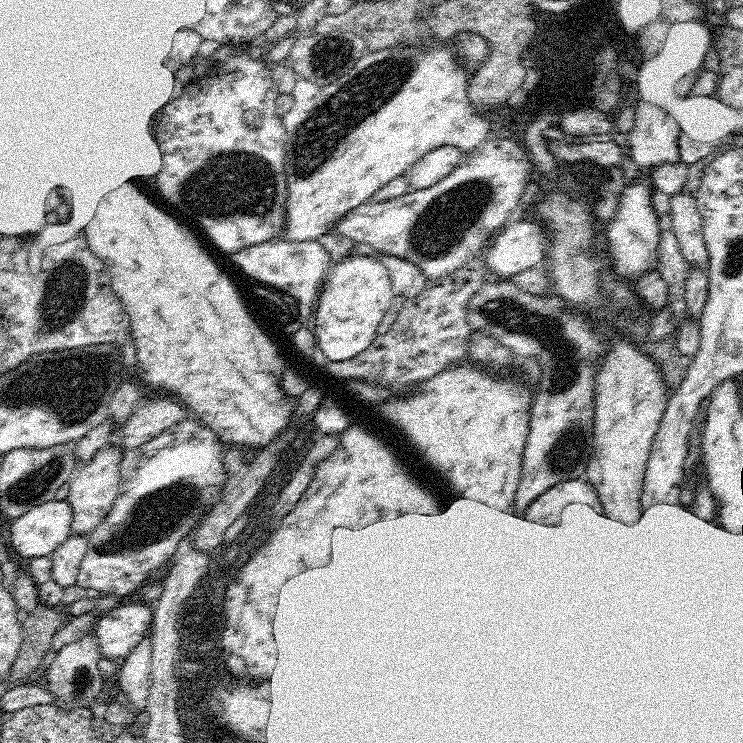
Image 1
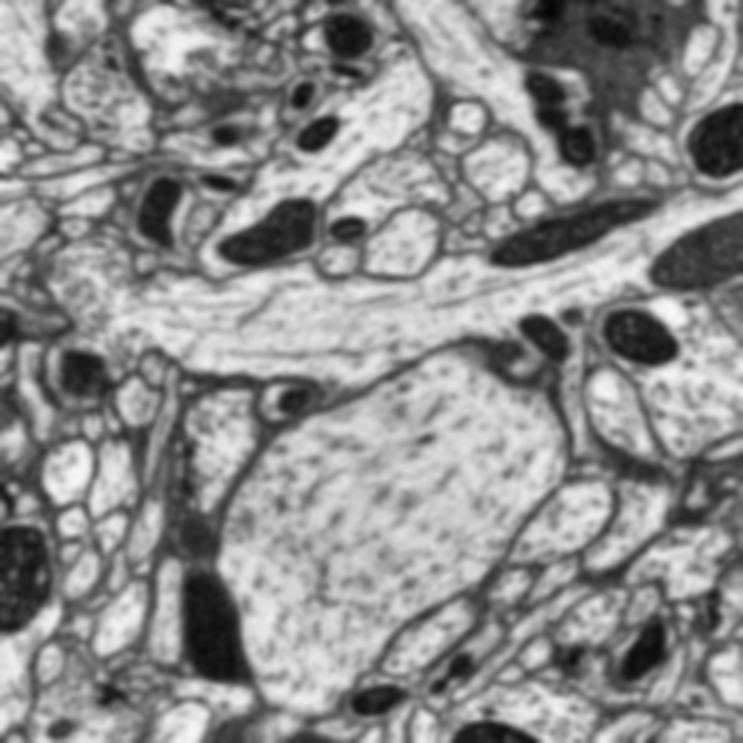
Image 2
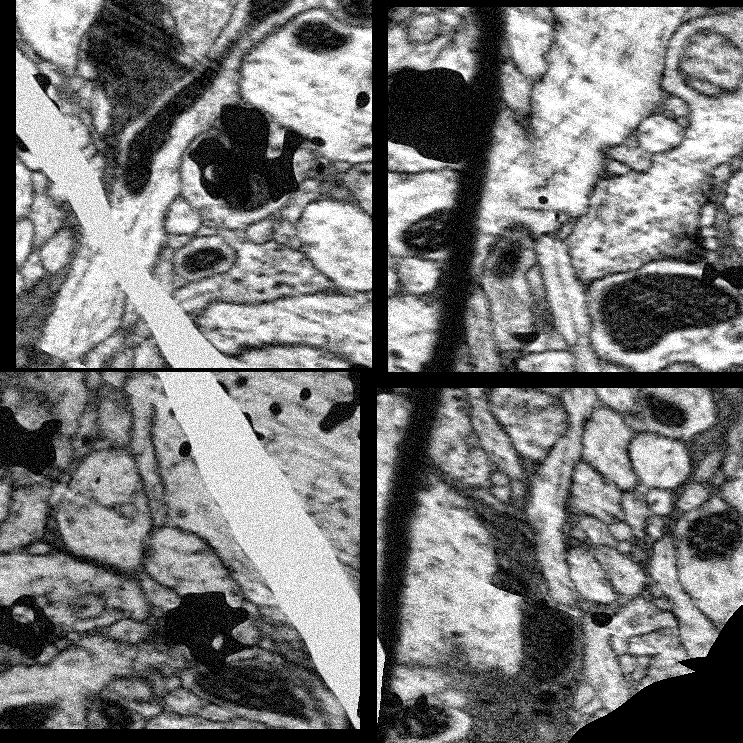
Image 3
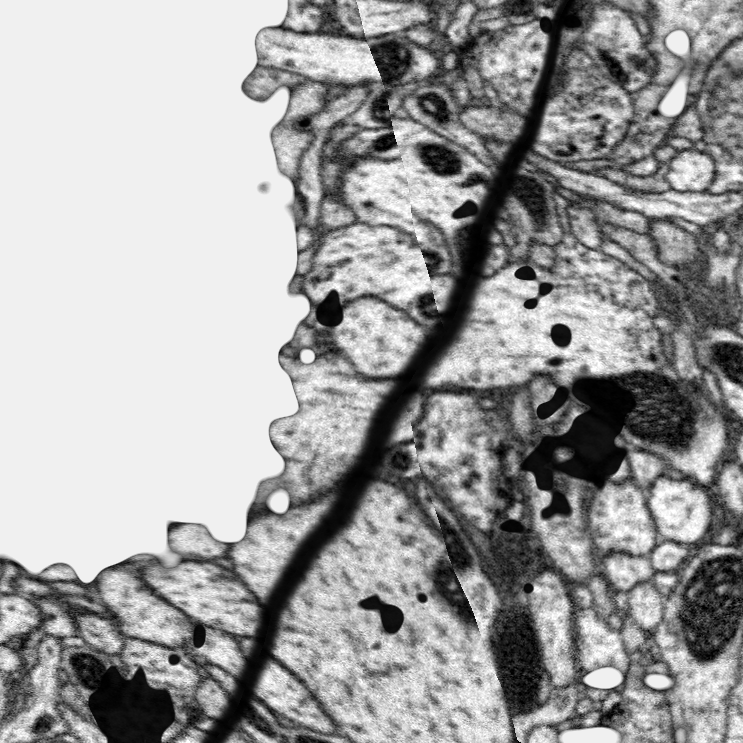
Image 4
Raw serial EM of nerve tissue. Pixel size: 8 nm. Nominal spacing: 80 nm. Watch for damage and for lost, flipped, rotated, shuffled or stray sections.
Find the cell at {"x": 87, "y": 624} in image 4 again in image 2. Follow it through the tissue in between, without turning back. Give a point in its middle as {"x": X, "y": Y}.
{"x": 644, "y": 602}

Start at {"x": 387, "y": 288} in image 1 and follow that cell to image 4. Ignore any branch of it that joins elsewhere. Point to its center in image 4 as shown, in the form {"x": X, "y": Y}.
{"x": 381, "y": 342}

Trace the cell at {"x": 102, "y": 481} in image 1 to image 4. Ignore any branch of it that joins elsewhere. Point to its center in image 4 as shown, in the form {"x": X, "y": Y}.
{"x": 618, "y": 519}

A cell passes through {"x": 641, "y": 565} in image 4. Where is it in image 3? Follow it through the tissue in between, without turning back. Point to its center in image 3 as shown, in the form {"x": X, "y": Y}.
{"x": 592, "y": 495}

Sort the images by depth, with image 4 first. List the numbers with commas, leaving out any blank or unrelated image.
4, 2, 3, 1

